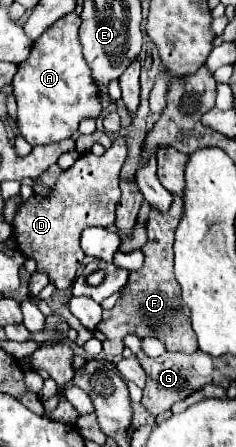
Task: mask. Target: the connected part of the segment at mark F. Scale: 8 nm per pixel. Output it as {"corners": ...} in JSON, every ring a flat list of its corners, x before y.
{"corners":[[172,195,172,207,162,213,152,207,150,217,146,221,148,243,142,247,146,261,138,271,132,271,128,277,126,287,122,289,116,305,110,311,102,313,102,321,98,323,98,331,104,333,104,353,106,355,122,355,124,351,124,337,136,335,156,337,166,345,166,351,180,351,180,353,194,353,196,351,196,333,192,331,192,321,188,315,188,307,180,303,180,285,174,279,174,231,178,227,182,215,182,197]]}

